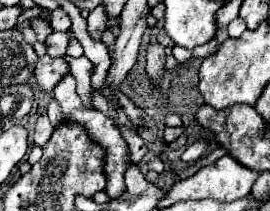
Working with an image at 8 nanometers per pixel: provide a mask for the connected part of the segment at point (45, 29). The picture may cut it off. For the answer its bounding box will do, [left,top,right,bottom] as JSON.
[31,18,53,42]

